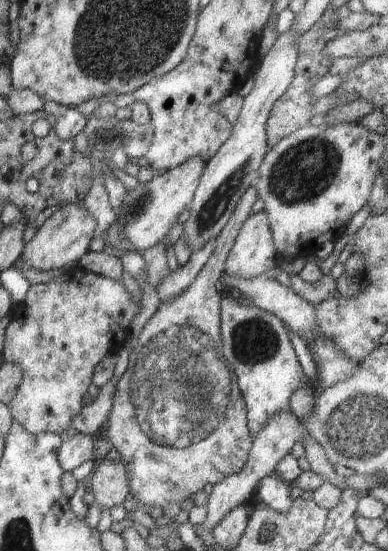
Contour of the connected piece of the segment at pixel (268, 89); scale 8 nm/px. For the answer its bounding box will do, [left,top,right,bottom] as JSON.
[182,27,298,255]

